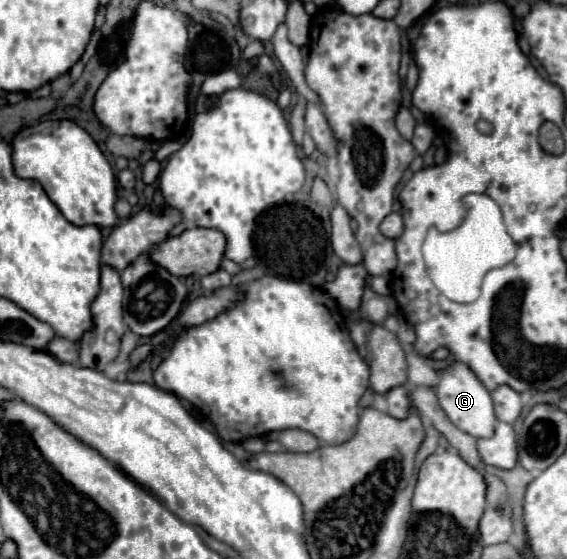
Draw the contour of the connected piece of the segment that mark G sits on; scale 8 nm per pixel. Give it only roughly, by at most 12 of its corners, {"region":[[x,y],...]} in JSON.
{"region":[[464,363],[438,371],[440,407],[474,439],[496,421],[490,391]]}

